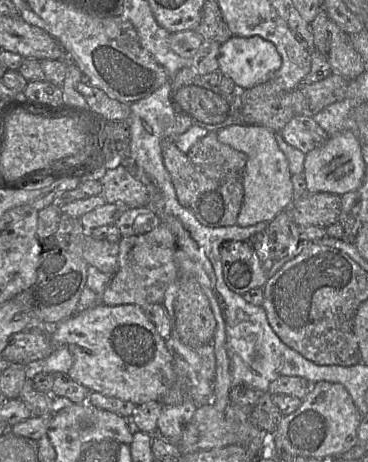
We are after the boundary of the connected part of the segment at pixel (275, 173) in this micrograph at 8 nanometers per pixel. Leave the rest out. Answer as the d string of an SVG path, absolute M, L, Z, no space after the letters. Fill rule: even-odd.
M230 125L217 131L219 142L243 152L247 156L244 169L244 200L237 218L241 227L271 222L293 203L292 174L285 154L278 146L276 133L263 126Z

